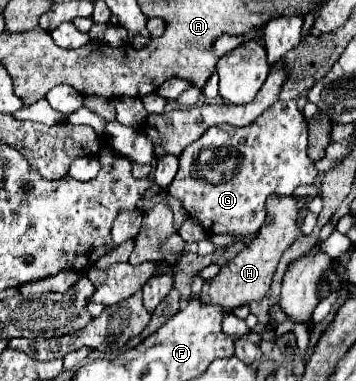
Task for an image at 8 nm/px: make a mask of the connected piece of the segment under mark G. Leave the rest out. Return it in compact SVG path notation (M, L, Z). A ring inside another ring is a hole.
M277 100L273 106L269 106L269 108L267 108L253 124L249 124L249 126L245 126L245 128L233 128L233 126L227 126L227 124L223 124L223 126L213 126L213 128L209 128L209 130L205 132L205 136L201 136L201 140L195 140L193 144L189 144L189 148L185 148L183 156L179 158L179 172L177 172L175 180L171 182L171 186L169 186L167 190L169 190L171 196L175 196L175 198L183 204L183 208L189 212L189 216L191 216L193 220L199 220L199 222L203 224L203 228L205 228L209 234L235 234L235 236L245 234L245 236L249 236L249 234L255 234L255 232L261 228L261 224L265 222L265 218L267 218L267 198L269 198L271 194L277 194L277 196L291 196L297 186L301 186L301 184L313 184L313 182L315 182L317 170L315 170L313 162L311 162L309 156L307 156L307 144L309 144L309 142L307 142L307 120L305 120L305 116L297 110L295 100L289 100L289 102Z

